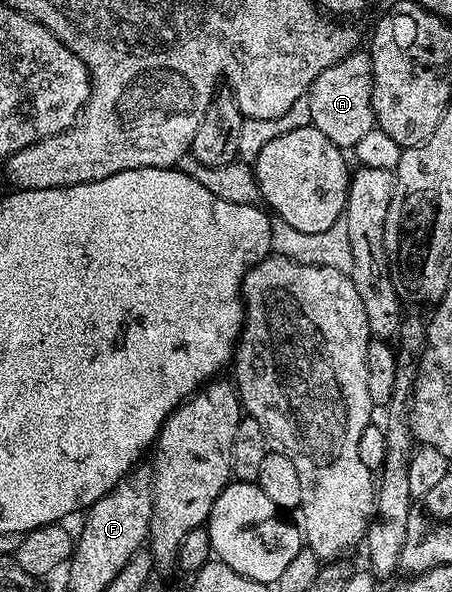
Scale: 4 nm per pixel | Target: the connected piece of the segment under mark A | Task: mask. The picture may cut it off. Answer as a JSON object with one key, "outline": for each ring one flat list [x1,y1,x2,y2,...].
{"outline":[[357,48,352,53,338,60,338,64,330,64,326,72,322,72,312,81,312,89,306,95,308,105,308,117,311,125,341,148,354,148,366,132,370,132,376,126,376,117,374,116,374,104,372,103,372,56,367,49]]}

